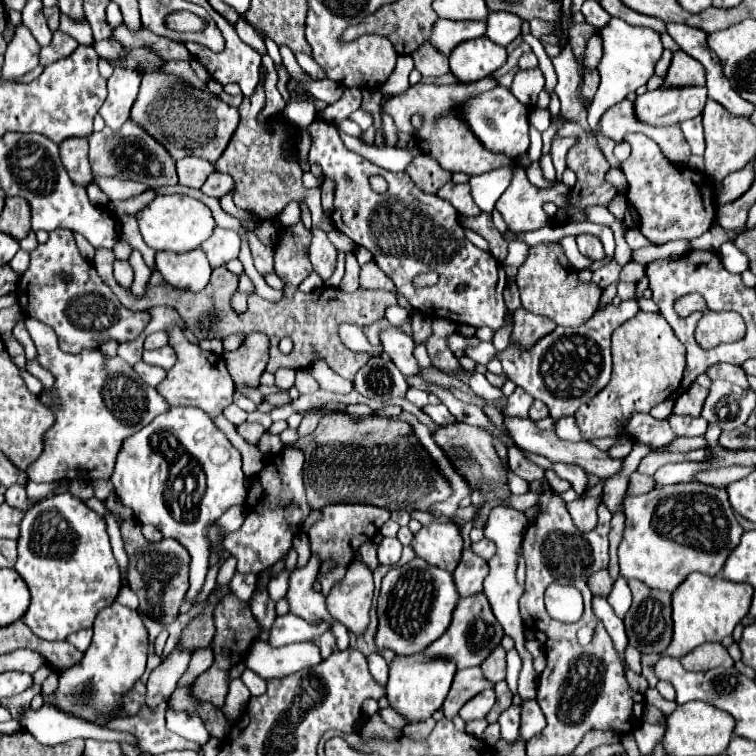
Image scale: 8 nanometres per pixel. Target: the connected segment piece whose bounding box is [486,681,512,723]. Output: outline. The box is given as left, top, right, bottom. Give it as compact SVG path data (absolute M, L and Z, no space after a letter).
M506 681L496 683L496 685L494 685L494 689L496 689L498 699L496 699L496 705L492 707L492 711L486 715L486 721L488 721L488 723L496 723L496 721L498 721L498 717L500 717L500 713L502 713L502 711L506 711L506 709L512 705L512 693L510 693L510 689L508 689Z

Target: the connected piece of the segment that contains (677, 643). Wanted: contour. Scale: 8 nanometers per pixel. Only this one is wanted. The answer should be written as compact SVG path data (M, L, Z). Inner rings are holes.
M690 573L686 577L686 581L672 595L672 619L674 619L672 643L668 645L668 649L662 655L642 655L642 659L640 659L642 675L648 681L630 669L626 671L626 679L628 679L630 687L640 693L644 693L648 689L648 683L650 683L650 687L656 687L656 675L654 675L654 669L650 669L650 667L656 663L658 657L668 655L668 657L680 659L702 643L718 643L724 637L732 635L734 627L748 615L752 595L754 595L754 587L748 583L732 583L732 581L726 581L722 575L708 577L702 573Z

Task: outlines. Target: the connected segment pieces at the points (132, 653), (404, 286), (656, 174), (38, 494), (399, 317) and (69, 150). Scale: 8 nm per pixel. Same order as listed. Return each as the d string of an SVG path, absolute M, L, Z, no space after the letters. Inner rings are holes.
M114 601L110 607L104 607L98 613L94 621L94 639L80 665L74 665L74 669L68 669L68 673L60 673L58 693L44 697L44 703L60 705L60 709L68 709L68 713L80 713L90 721L118 715L122 709L122 693L132 689L146 669L146 655L148 631L144 621L136 611Z
M316 119L310 127L310 137L312 137L310 161L322 165L324 175L332 177L336 181L334 211L340 213L340 217L334 217L336 229L340 229L356 245L362 245L372 253L376 265L392 279L392 283L396 285L396 291L402 297L406 297L414 309L422 309L422 313L426 313L430 317L450 319L458 325L472 325L472 327L486 325L492 331L498 331L506 325L510 311L502 297L502 291L506 287L506 275L502 271L502 265L490 253L478 249L476 245L472 245L466 239L458 213L448 201L440 199L438 195L428 195L422 189L418 189L408 173L386 171L386 169L370 163L368 159L360 157L358 153L348 151L332 123ZM372 175L380 175L386 179L386 183L388 183L386 193L376 193L370 187ZM430 271L440 275L438 283L432 287L422 287L422 289L414 287L414 277L420 273L430 273Z
M630 133L624 140L632 149L630 157L622 163L628 181L626 199L640 215L640 233L654 245L706 233L716 219L716 209L706 209L702 197L702 185L708 183L708 177L702 171L672 165L662 155L660 147L642 133Z
M26 481L26 491L28 491L28 497L36 497L36 501L44 499L44 497L50 497L52 493L52 483L34 483L34 481Z
M398 305L388 307L388 309L386 309L386 319L390 321L390 325L396 325L398 329L402 327L404 333L406 333L408 337L412 337L410 313L408 313L404 307L398 307Z
M72 137L68 141L62 141L60 157L62 157L62 163L64 163L70 179L76 185L88 187L92 183L92 169L90 169L90 161L88 161L88 139Z

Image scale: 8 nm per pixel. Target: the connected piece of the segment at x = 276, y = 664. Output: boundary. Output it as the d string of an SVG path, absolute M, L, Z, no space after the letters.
M312 642L292 643L284 647L270 647L268 643L254 643L246 659L246 667L262 679L284 679L300 669L318 665L320 651Z

